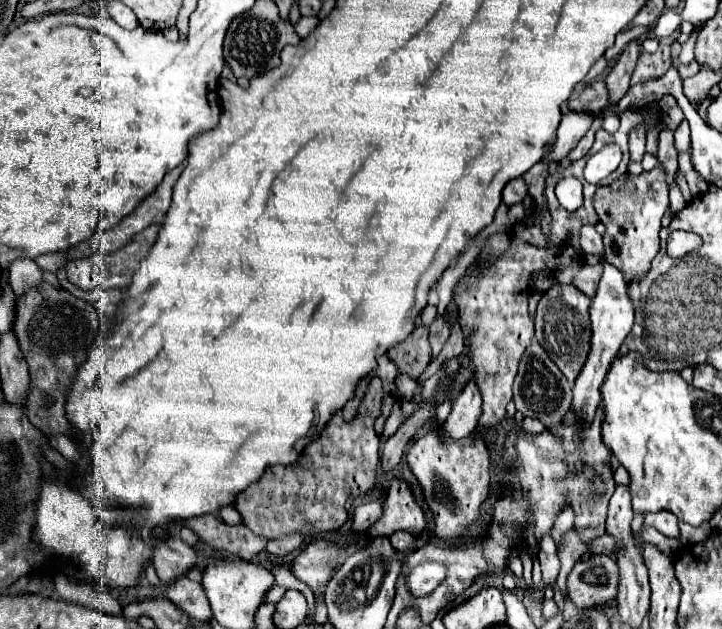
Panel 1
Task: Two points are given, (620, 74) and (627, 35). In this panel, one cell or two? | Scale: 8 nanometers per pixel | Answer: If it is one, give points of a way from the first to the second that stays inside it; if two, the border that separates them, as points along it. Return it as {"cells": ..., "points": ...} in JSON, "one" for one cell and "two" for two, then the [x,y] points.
{"cells":"two","points":[[612,63],[631,41],[637,40]]}

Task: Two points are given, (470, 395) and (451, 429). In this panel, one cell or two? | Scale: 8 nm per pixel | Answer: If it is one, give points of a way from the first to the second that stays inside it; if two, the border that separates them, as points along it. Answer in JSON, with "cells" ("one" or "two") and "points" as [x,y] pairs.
{"cells":"one","points":[[459,411]]}

